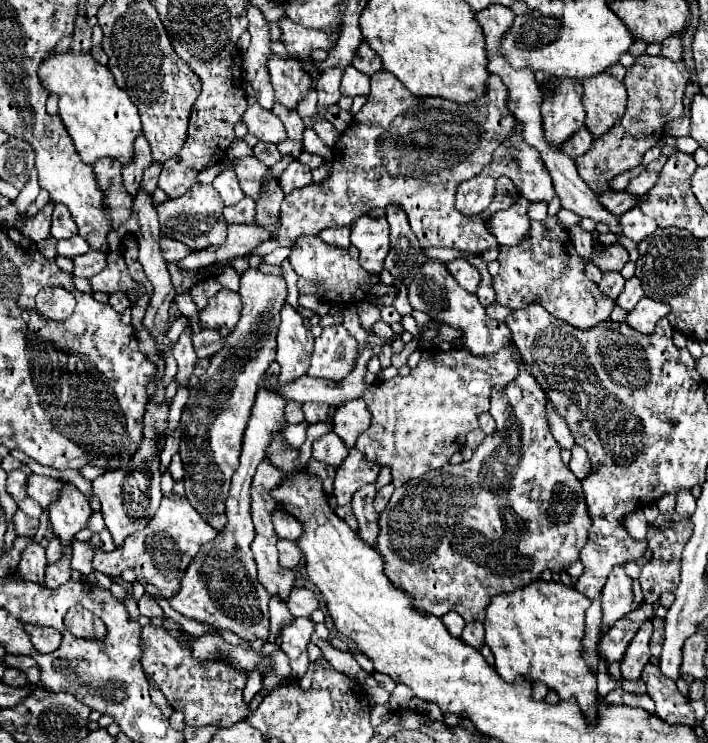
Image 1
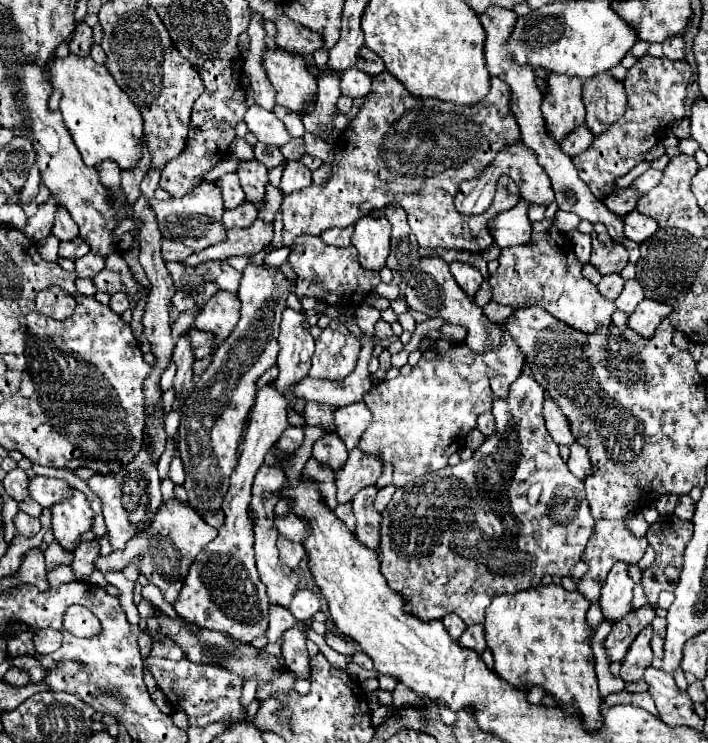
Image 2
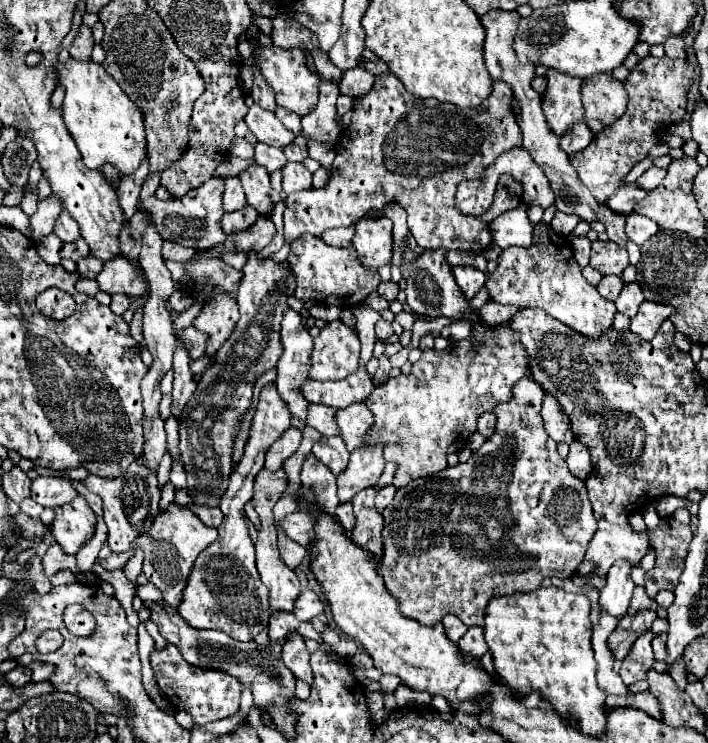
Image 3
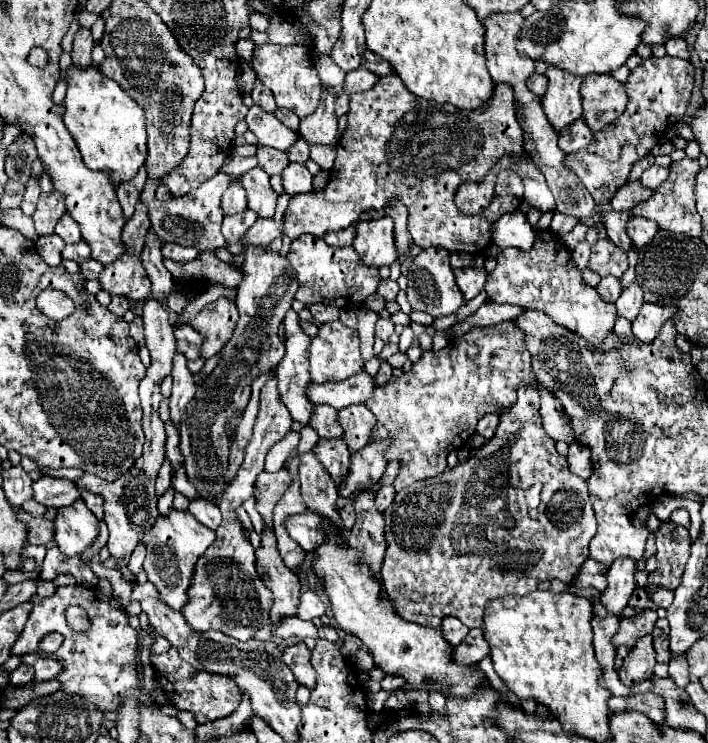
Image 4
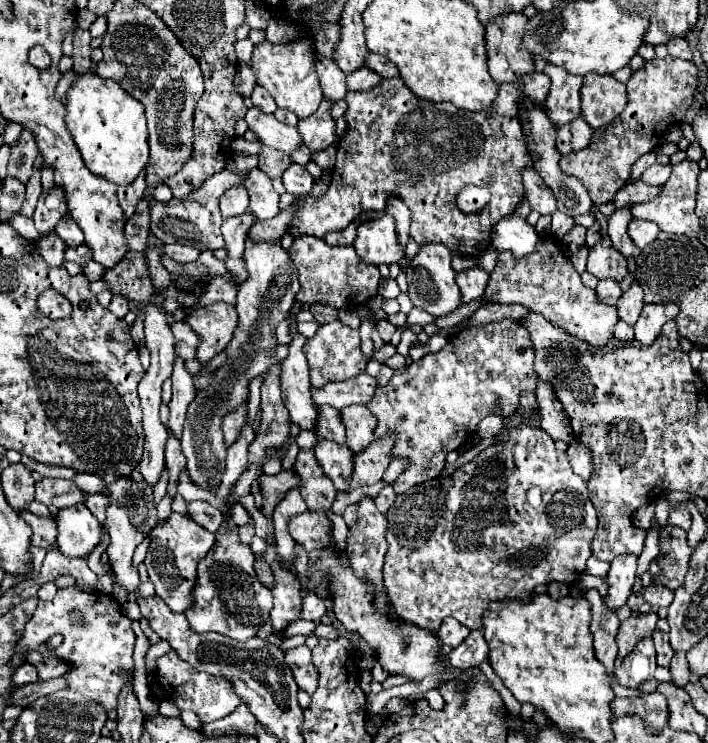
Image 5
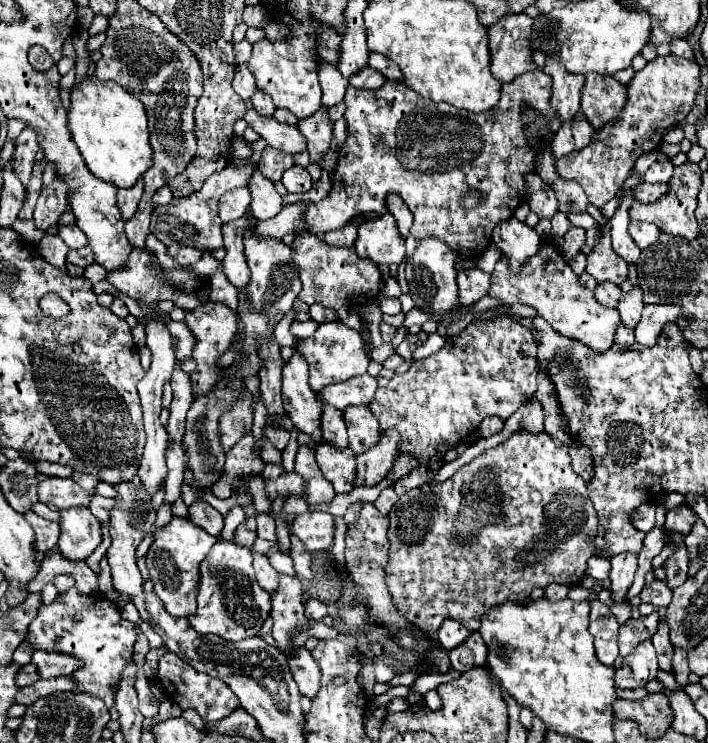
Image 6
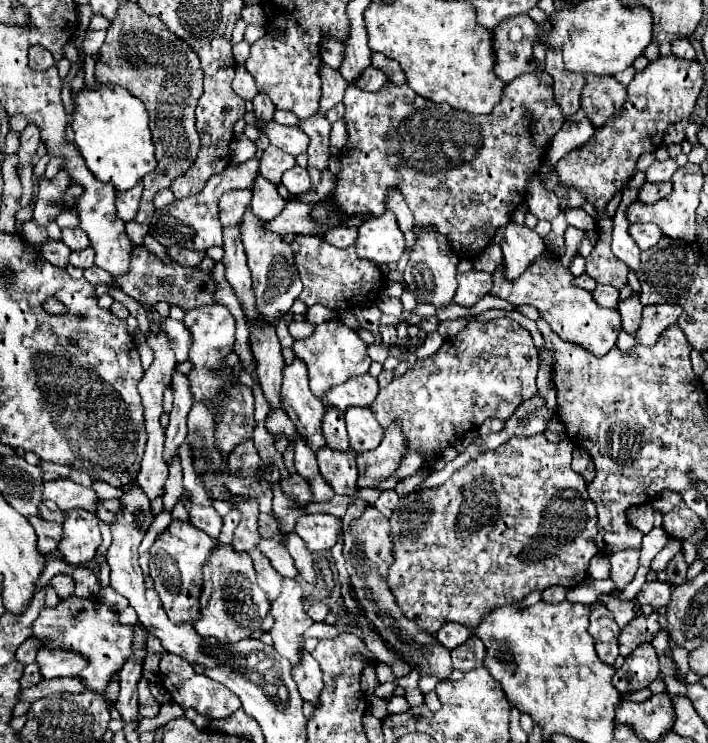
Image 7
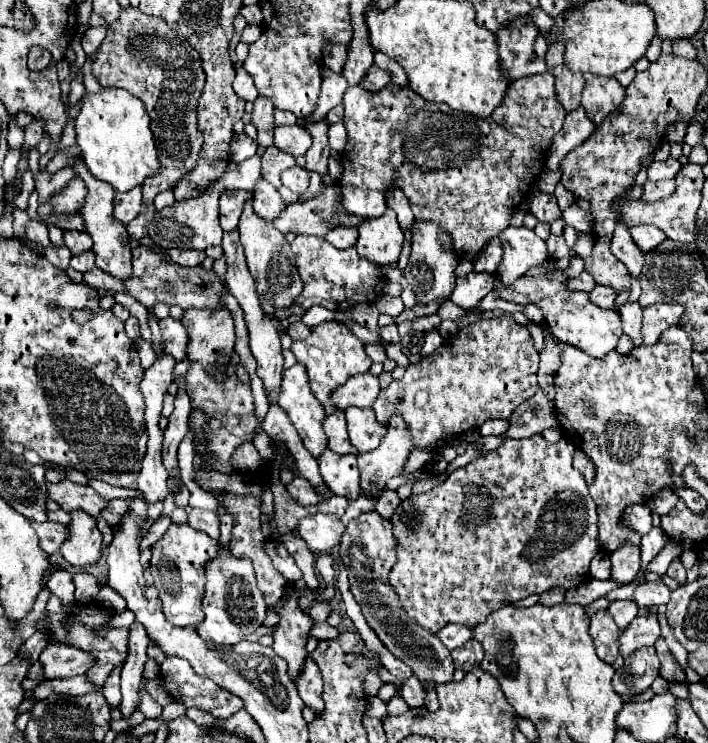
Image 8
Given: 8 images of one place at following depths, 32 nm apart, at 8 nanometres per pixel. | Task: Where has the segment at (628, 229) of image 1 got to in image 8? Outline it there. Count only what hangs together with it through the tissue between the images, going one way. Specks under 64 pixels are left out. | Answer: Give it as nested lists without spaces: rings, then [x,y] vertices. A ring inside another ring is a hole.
[[[640,224],[640,226],[632,226],[630,228],[630,236],[634,238],[634,242],[638,244],[638,248],[642,252],[648,252],[652,248],[656,248],[658,244],[662,244],[662,240],[666,240],[664,232],[660,228],[656,228],[654,224]]]

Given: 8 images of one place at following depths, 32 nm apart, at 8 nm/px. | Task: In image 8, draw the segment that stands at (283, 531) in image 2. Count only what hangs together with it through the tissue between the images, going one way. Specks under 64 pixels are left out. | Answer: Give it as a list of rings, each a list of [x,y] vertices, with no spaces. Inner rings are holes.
[[[312,514],[298,522],[296,532],[314,554],[320,554],[332,550],[340,542],[344,524],[334,514]]]

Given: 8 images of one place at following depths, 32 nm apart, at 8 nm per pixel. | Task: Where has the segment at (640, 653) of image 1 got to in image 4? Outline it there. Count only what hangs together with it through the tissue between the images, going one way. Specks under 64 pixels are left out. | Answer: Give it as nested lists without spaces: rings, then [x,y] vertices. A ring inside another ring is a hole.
[[[652,634],[642,636],[636,646],[632,648],[632,652],[624,658],[622,668],[618,670],[618,676],[622,680],[622,684],[632,686],[636,682],[648,680],[650,674],[654,672],[654,648],[652,648]]]

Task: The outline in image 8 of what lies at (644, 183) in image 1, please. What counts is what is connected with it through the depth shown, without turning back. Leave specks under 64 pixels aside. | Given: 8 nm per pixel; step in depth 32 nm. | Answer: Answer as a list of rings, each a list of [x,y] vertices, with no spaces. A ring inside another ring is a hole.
[[[668,158],[664,162],[652,162],[648,168],[648,180],[658,182],[658,180],[670,180],[674,174],[680,170],[680,162],[674,158]]]

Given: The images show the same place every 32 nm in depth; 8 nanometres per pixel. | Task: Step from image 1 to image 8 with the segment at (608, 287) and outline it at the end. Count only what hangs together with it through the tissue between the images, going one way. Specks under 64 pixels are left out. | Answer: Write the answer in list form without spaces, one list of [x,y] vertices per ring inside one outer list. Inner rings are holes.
[[[596,284],[596,288],[590,292],[590,300],[600,306],[600,308],[614,308],[614,302],[616,302],[616,292],[608,286],[600,286]]]

